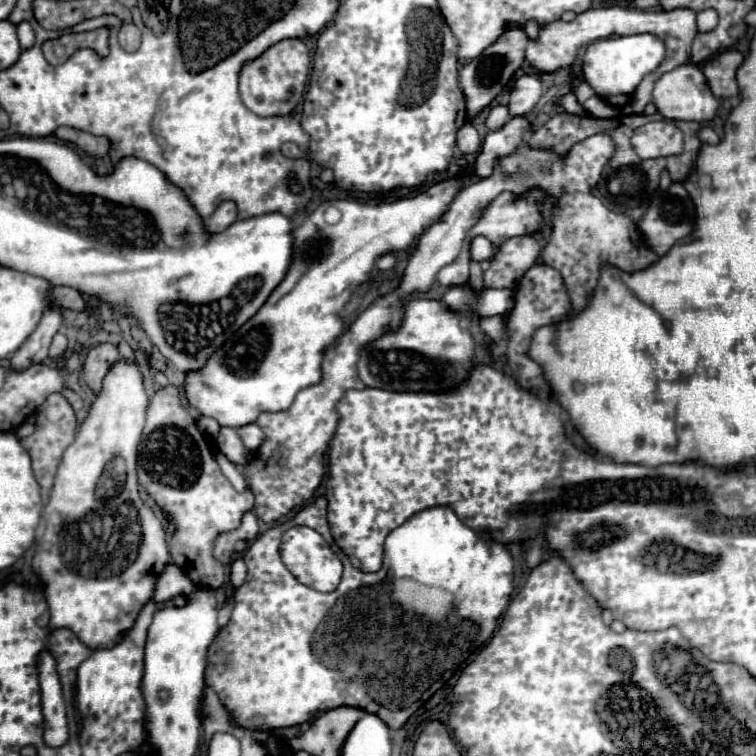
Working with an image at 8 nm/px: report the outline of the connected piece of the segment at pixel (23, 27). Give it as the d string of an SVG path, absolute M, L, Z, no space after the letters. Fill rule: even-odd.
M21 23L21 25L19 25L19 39L21 39L23 49L33 47L33 43L35 43L35 33L33 33L33 29L31 29L29 23Z

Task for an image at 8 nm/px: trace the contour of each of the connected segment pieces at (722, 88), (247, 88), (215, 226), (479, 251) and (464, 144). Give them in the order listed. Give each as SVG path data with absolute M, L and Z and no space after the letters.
M729 49L723 51L715 57L711 57L705 65L703 65L703 73L709 81L709 87L713 89L715 97L733 97L739 95L739 87L737 87L737 79L735 73L739 69L739 65L743 63L743 53Z
M285 39L271 45L259 57L245 61L239 73L239 95L243 105L259 117L289 115L303 97L309 77L309 49L301 39Z
M225 201L217 207L217 211L205 219L205 229L209 233L221 233L225 231L233 221L237 219L237 207L233 205L233 201Z
M475 237L471 243L471 259L473 261L485 261L495 255L493 245L485 237Z
M465 123L459 131L457 131L457 147L461 153L477 153L481 149L481 139L479 133L473 129L471 123Z

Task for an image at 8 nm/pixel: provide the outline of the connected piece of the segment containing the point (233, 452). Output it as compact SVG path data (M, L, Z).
M225 427L219 431L217 435L217 445L219 445L219 451L235 465L247 465L249 461L249 453L245 451L245 445L241 441L241 437L237 435L235 429L231 427Z

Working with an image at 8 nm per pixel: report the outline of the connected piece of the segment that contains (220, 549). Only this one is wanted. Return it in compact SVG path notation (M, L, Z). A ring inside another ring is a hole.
M238 529L221 533L221 537L217 539L217 545L213 547L213 555L215 555L223 565L227 565L227 563L231 561L235 542L241 539L250 540L248 537L240 537Z

